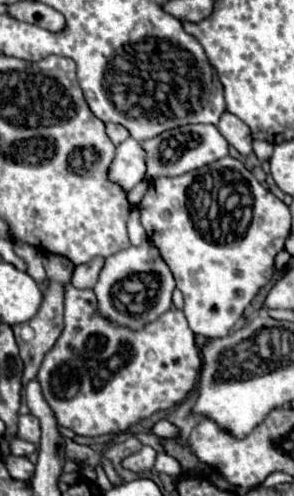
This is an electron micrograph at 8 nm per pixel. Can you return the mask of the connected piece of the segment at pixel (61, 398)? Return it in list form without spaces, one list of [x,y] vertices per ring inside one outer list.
[[[71,283],[65,285],[65,329],[53,349],[45,355],[37,373],[43,397],[55,413],[57,425],[67,427],[83,437],[121,433],[157,411],[173,409],[187,397],[197,379],[199,345],[179,309],[169,309],[143,331],[129,331],[125,327],[111,325],[99,315],[91,289],[75,289]]]

